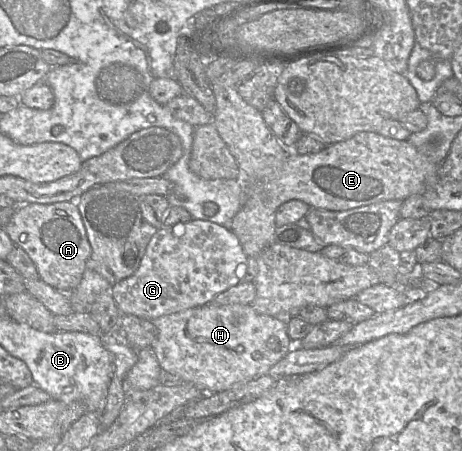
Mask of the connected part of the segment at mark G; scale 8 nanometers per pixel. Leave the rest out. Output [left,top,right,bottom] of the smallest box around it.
[110,219,248,321]

